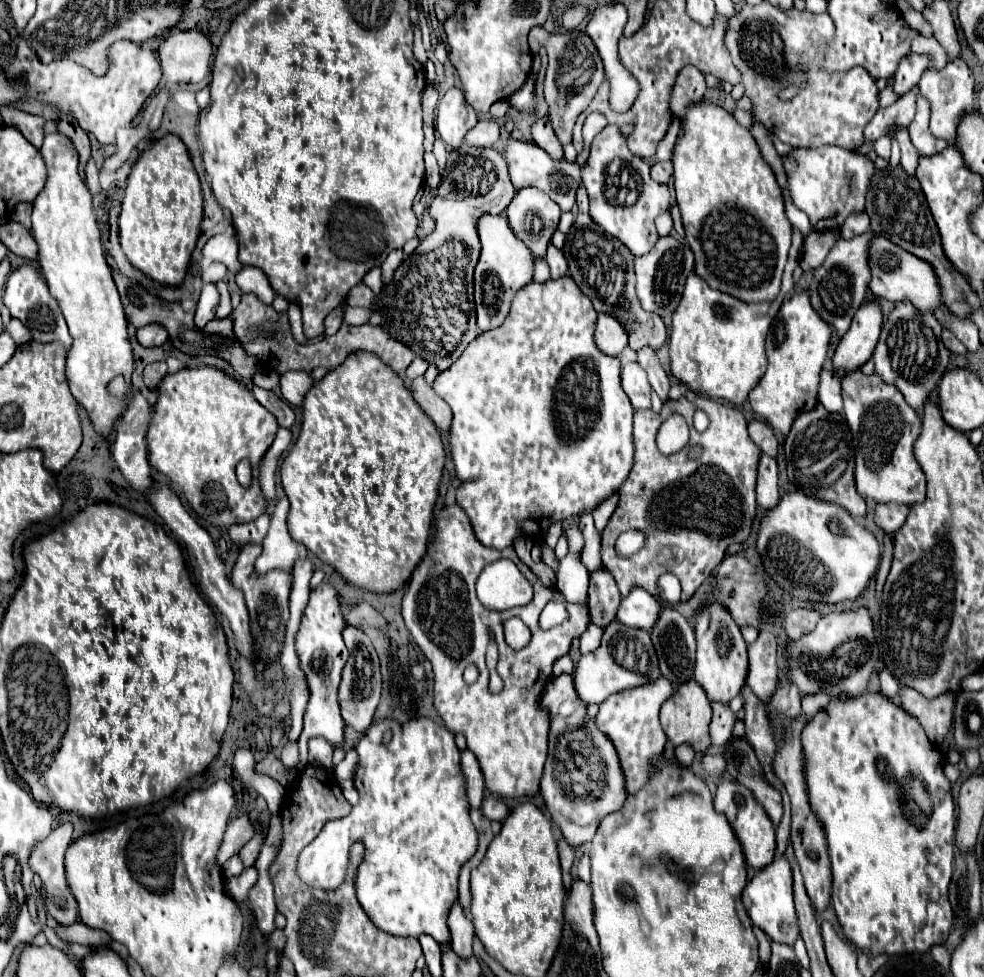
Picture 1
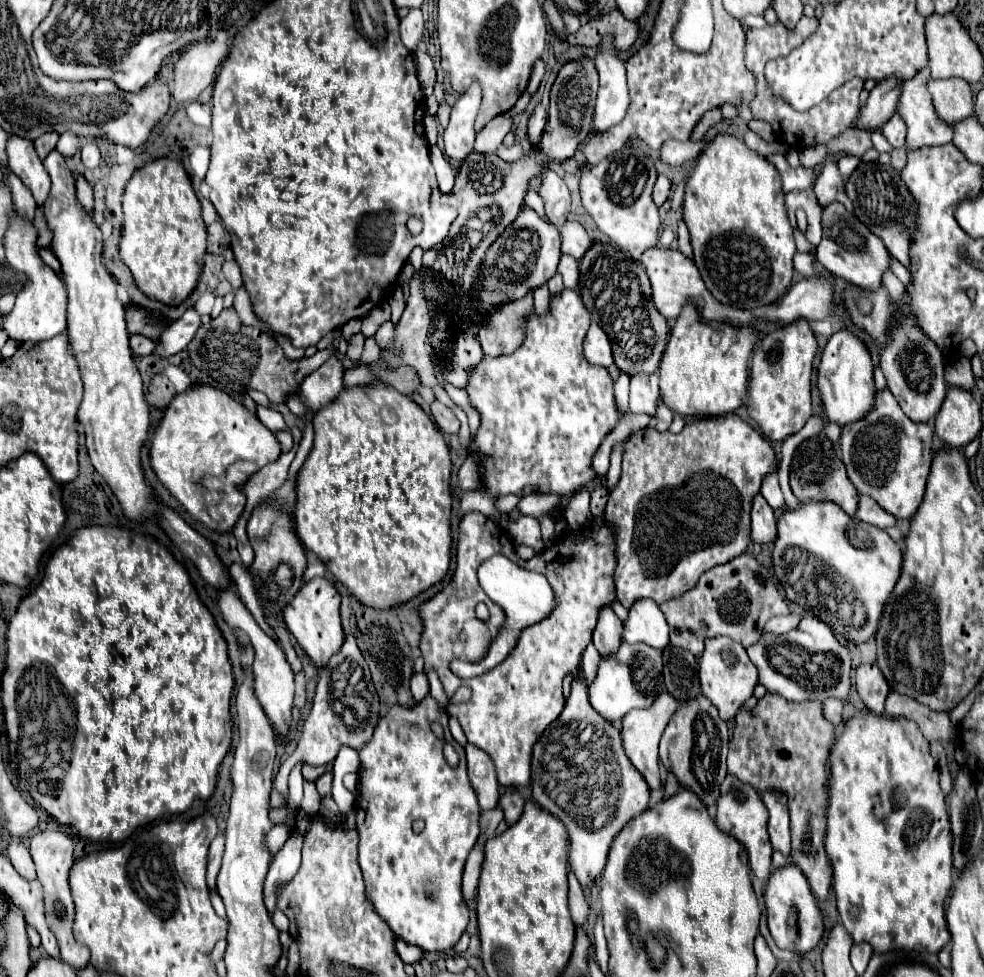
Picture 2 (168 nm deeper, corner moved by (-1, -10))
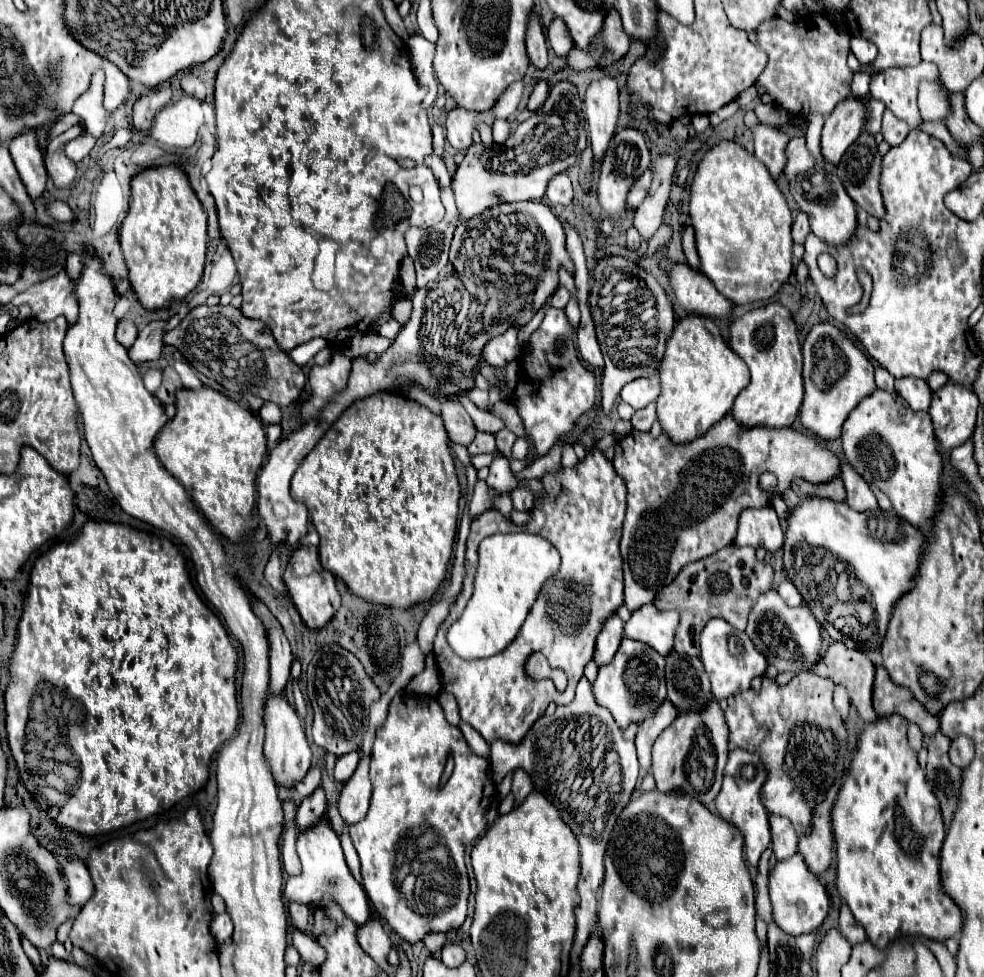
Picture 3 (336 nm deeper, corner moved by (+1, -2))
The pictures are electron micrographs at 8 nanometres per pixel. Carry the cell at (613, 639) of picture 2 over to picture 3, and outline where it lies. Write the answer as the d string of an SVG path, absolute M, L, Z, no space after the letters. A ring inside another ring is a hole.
M613 614L609 616L609 620L605 622L601 634L597 636L597 644L595 644L595 656L593 660L603 666L603 664L609 664L621 644L621 638L623 638L623 620Z

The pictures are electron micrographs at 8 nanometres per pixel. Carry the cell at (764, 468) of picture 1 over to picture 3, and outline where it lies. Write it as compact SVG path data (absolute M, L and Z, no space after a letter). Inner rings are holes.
M771 506L743 510L739 516L739 530L735 544L779 550L783 544L783 530L777 512Z

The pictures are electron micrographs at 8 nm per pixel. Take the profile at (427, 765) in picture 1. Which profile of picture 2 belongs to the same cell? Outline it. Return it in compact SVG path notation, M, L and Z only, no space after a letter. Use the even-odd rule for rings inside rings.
M427 696L421 704L417 704L415 708L403 708L403 706L391 706L389 712L379 718L373 738L359 750L361 756L361 770L359 770L359 782L361 782L361 794L357 798L357 832L359 832L359 866L363 870L363 878L365 878L365 886L367 886L367 894L373 900L373 906L377 910L377 914L387 922L387 926L395 932L397 938L405 940L411 946L421 948L423 952L445 952L451 950L455 946L455 942L461 938L461 934L465 932L467 924L469 924L469 910L467 904L463 900L463 892L461 892L461 876L463 876L463 866L467 860L469 850L475 846L477 838L479 838L479 816L481 816L481 808L475 796L475 790L467 778L467 766L465 766L465 750L461 744L457 744L449 732L447 726L447 716L437 708L435 700L431 696ZM439 722L443 726L443 740L437 738L431 730L431 724ZM449 742L453 744L453 748L459 754L459 764L455 768L451 768L443 756L443 744ZM423 820L421 826L417 826L415 822Z

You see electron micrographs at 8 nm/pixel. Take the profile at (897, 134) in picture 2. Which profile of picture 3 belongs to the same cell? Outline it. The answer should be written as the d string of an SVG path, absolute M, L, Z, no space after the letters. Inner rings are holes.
M885 110L883 114L883 138L887 144L891 146L897 146L901 144L909 134L909 128L905 128L905 124L901 124L901 120L897 120L893 116L893 112Z

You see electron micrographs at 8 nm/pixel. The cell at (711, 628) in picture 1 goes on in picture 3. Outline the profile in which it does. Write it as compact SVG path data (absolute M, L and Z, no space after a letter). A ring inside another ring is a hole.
M721 618L709 620L701 632L701 660L703 660L705 672L709 676L711 692L715 696L715 700L727 700L729 696L749 690L751 680L755 676L765 674L765 670L767 670L765 656L755 648L755 644L749 640L749 636L745 632L737 632L729 622L725 622Z

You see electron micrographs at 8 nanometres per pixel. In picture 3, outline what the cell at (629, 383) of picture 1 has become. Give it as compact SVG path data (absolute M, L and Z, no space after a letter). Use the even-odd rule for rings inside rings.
M647 376L647 378L637 378L625 384L621 390L621 400L633 406L635 410L645 408L647 404L655 402L659 396L659 376Z

